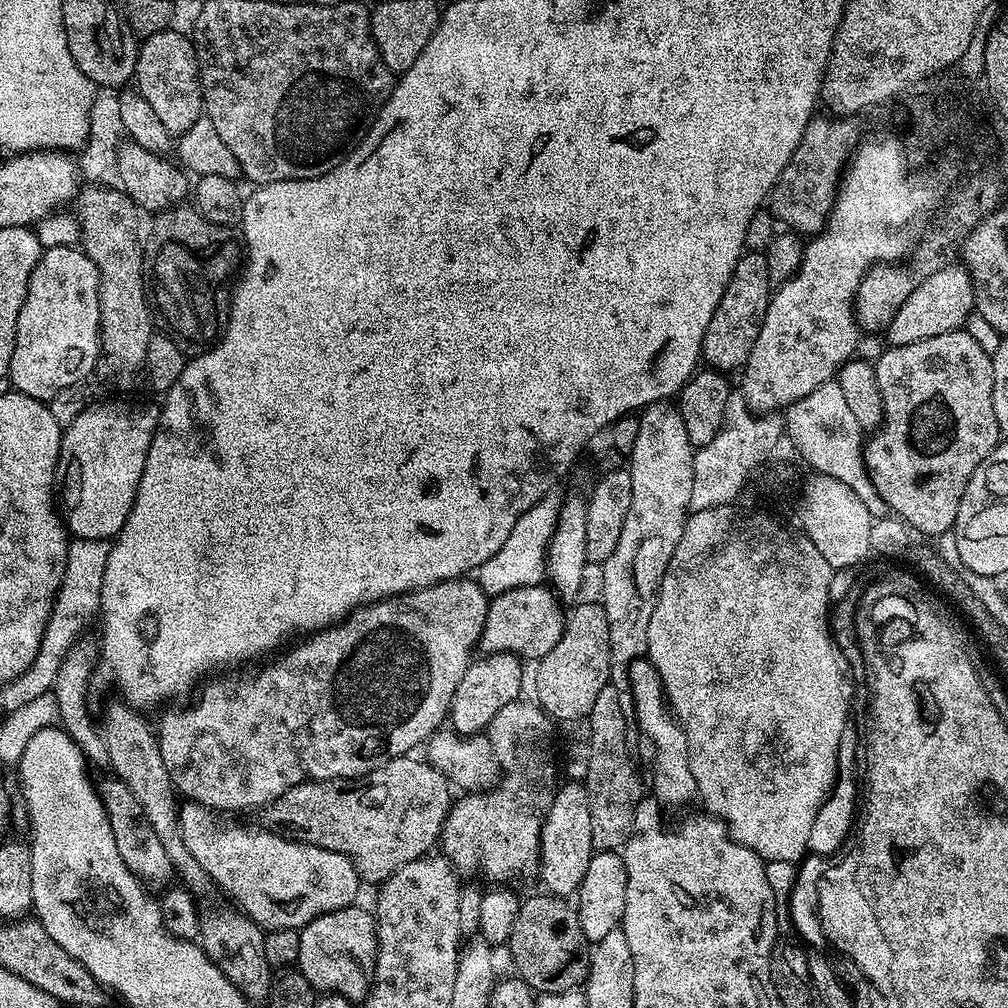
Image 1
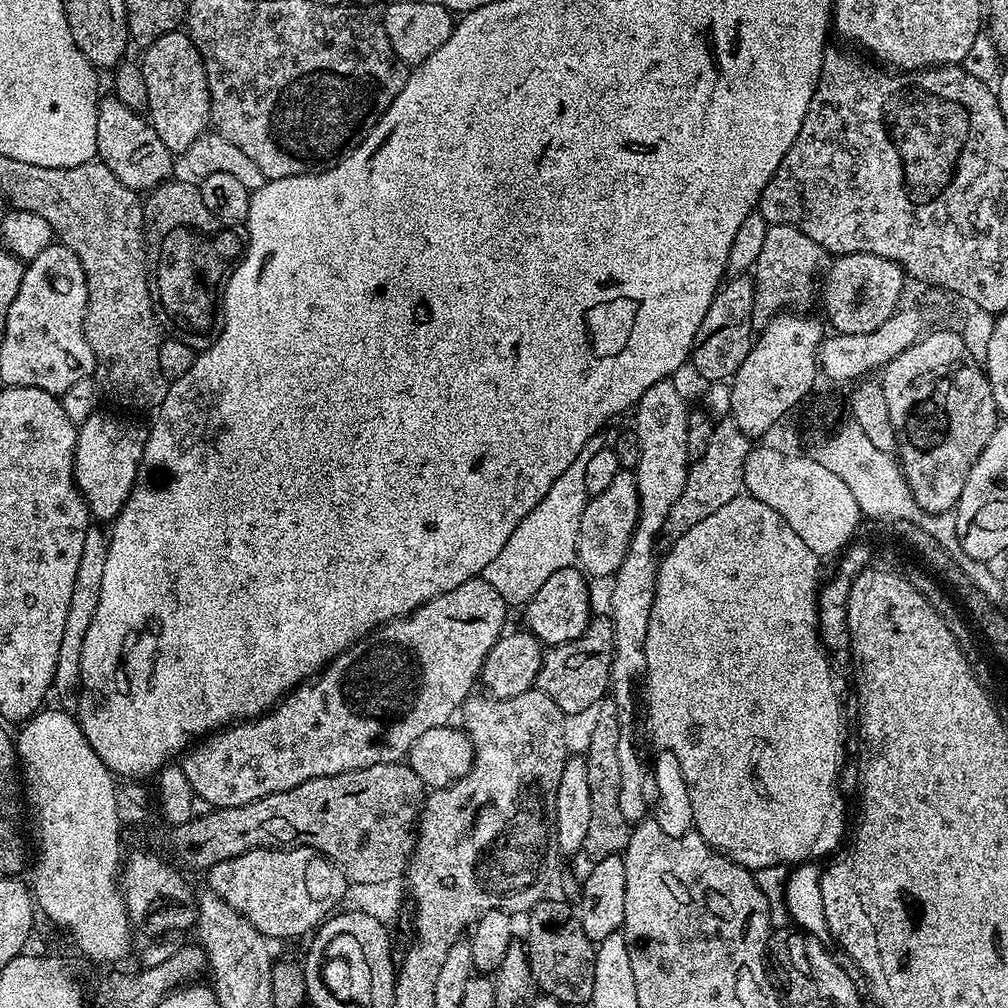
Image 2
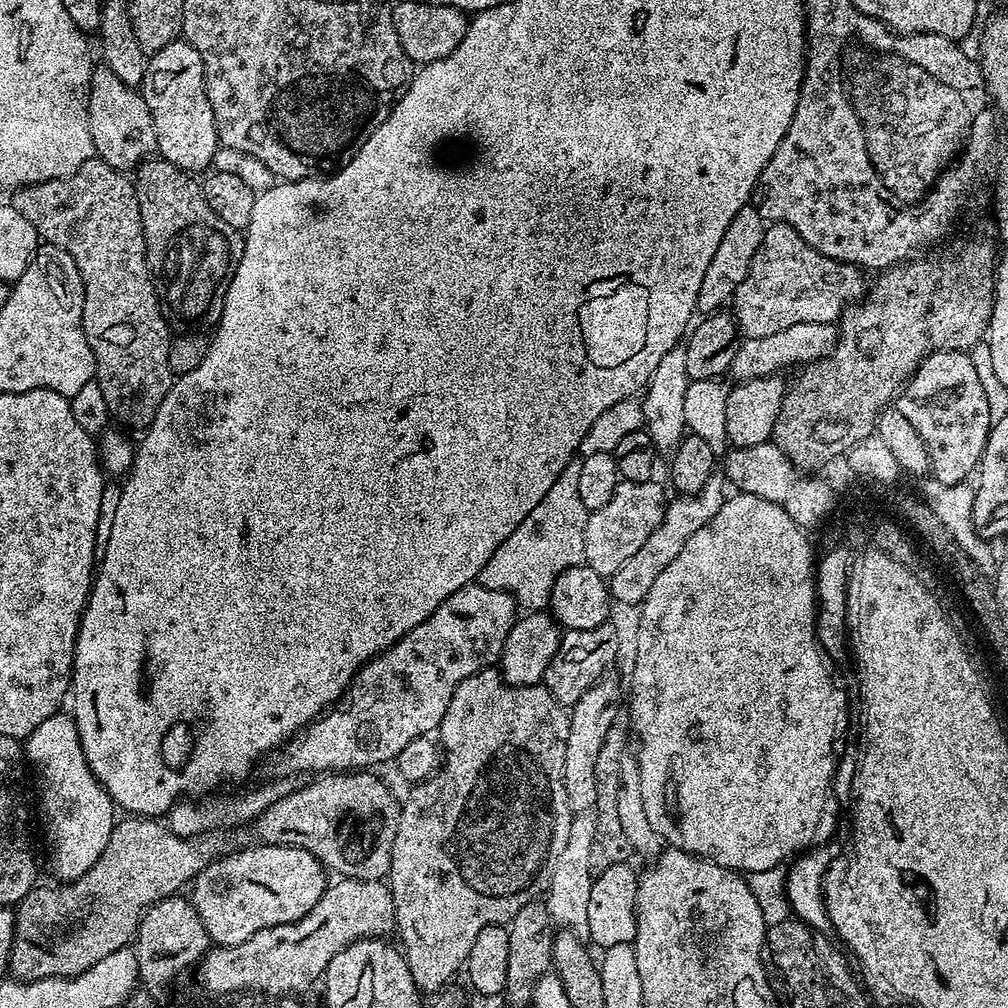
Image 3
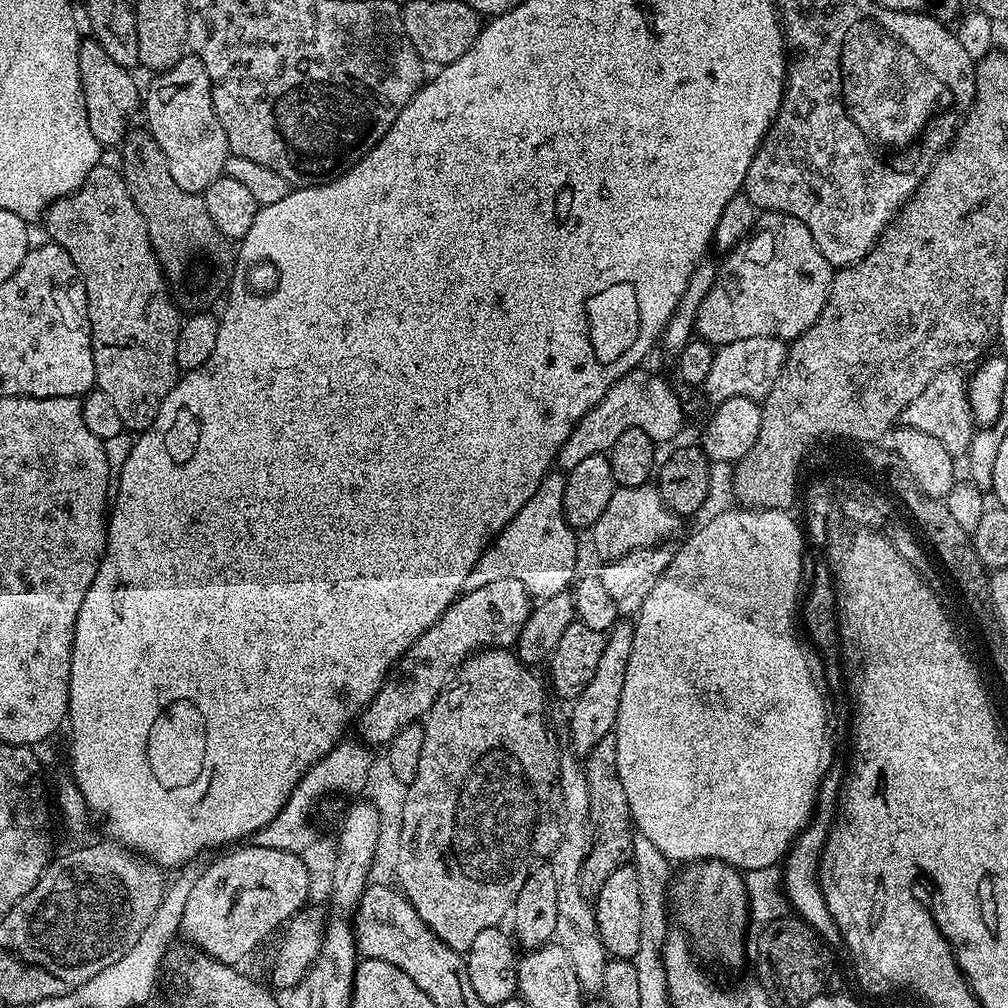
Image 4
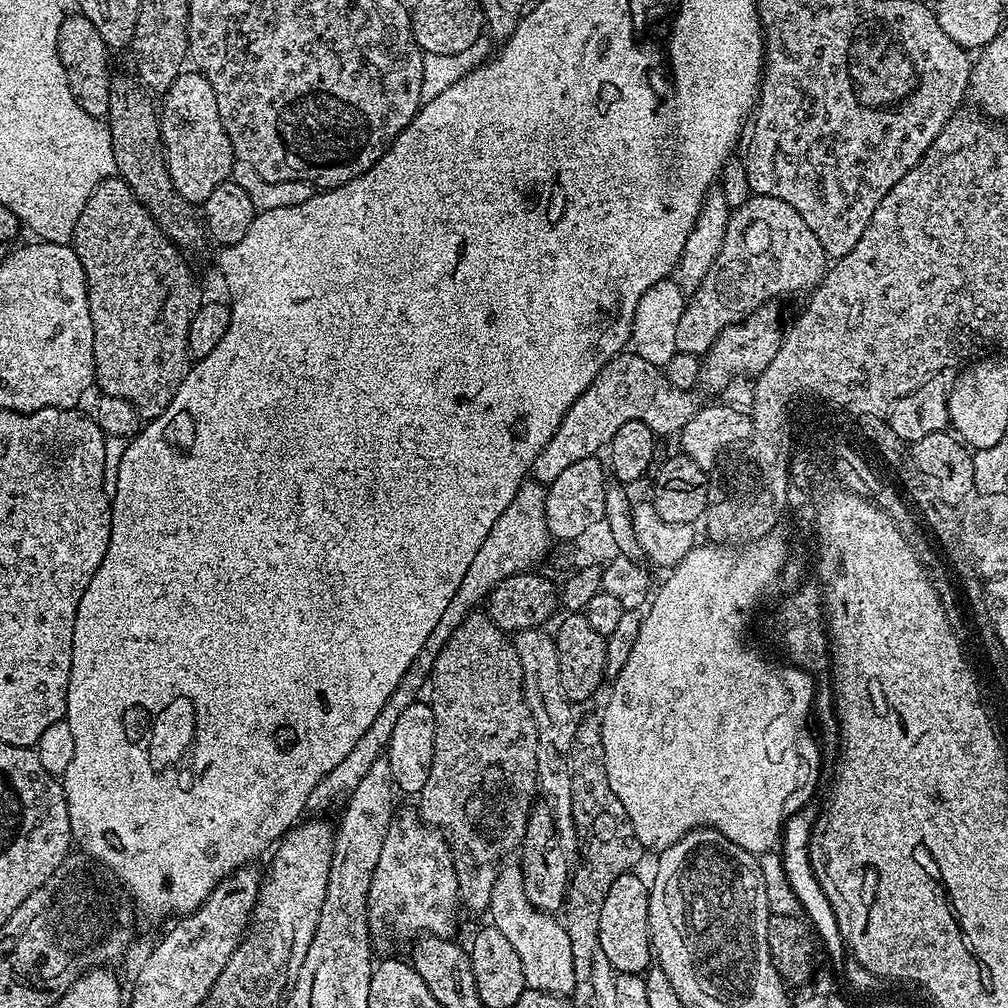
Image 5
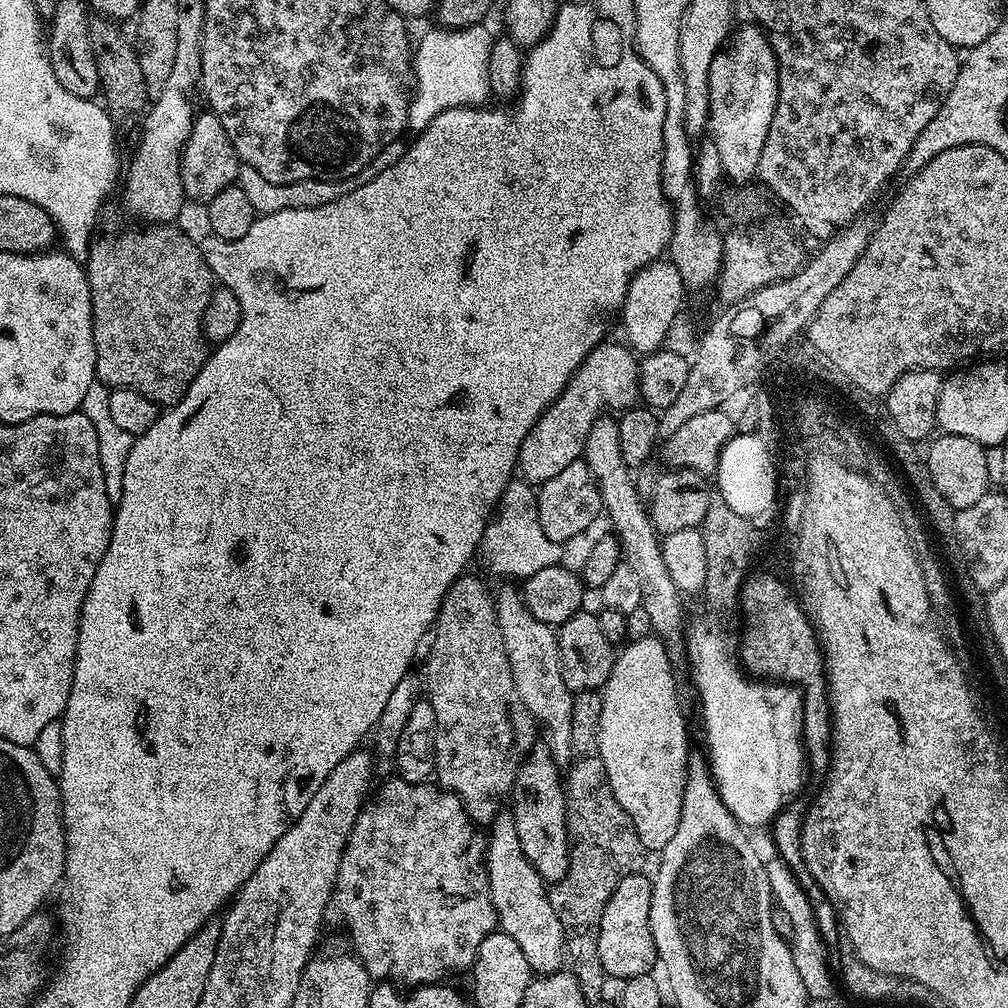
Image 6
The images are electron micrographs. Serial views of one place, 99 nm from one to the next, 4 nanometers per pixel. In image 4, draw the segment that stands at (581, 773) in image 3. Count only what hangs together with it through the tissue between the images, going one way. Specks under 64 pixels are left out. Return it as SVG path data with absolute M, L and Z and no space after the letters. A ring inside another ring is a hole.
M617 622L607 633L594 678L586 682L586 690L582 690L582 694L578 694L570 704L572 713L568 716L568 736L572 739L571 751L577 757L587 756L598 742L609 739L616 727L618 702L622 702L622 685L626 682L626 666L630 666L630 650L634 650L634 627L631 623Z

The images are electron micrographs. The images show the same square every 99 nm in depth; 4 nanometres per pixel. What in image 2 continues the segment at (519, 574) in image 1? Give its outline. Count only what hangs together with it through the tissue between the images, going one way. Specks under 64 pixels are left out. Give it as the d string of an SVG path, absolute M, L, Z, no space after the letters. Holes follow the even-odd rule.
M605 426L582 446L581 453L574 458L569 469L555 480L545 498L522 520L514 533L497 555L481 572L481 579L498 591L506 604L523 606L538 592L542 583L560 569L571 567L576 561L578 530L582 514L589 500L586 490L586 471L593 454L607 448L619 436L619 429Z

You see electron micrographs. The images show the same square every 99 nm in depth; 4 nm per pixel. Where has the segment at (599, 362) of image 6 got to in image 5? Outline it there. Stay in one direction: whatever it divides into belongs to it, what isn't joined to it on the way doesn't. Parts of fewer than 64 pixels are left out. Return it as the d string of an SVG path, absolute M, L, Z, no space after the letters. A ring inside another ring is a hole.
M633 350L621 352L601 370L594 382L590 382L574 406L566 410L554 438L550 438L538 458L534 458L531 479L544 485L552 484L554 478L558 478L562 470L574 466L574 462L603 453L625 422L641 420L658 438L675 437L702 407L702 400L696 395L695 391L670 386L660 366L651 365Z

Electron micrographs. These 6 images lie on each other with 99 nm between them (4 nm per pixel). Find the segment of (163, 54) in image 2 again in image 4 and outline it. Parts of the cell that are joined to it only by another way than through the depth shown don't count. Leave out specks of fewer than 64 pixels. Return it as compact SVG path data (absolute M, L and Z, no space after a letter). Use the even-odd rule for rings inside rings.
M185 54L166 72L161 72L156 80L142 96L142 116L148 119L147 131L151 132L154 142L162 146L162 154L166 154L166 166L170 166L170 175L174 182L182 186L182 190L203 194L215 179L224 175L226 158L230 154L226 130L222 130L222 122L218 122L218 114L212 101L212 83L210 74L206 74L206 66L197 56Z

